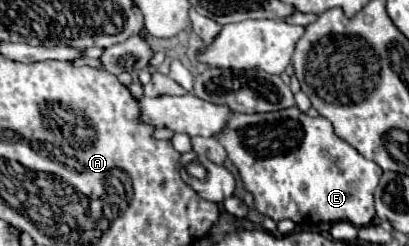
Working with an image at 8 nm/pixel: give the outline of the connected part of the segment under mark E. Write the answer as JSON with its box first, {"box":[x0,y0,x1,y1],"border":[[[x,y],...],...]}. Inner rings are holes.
{"box":[218,107,382,227],"border":[[[298,107],[282,109],[276,113],[236,113],[228,127],[218,135],[228,157],[238,167],[246,189],[254,195],[254,207],[260,215],[274,221],[292,219],[296,223],[338,223],[348,221],[356,227],[370,225],[374,219],[374,189],[382,169],[362,157],[354,147],[336,137],[332,123],[324,117],[308,117]]]}

